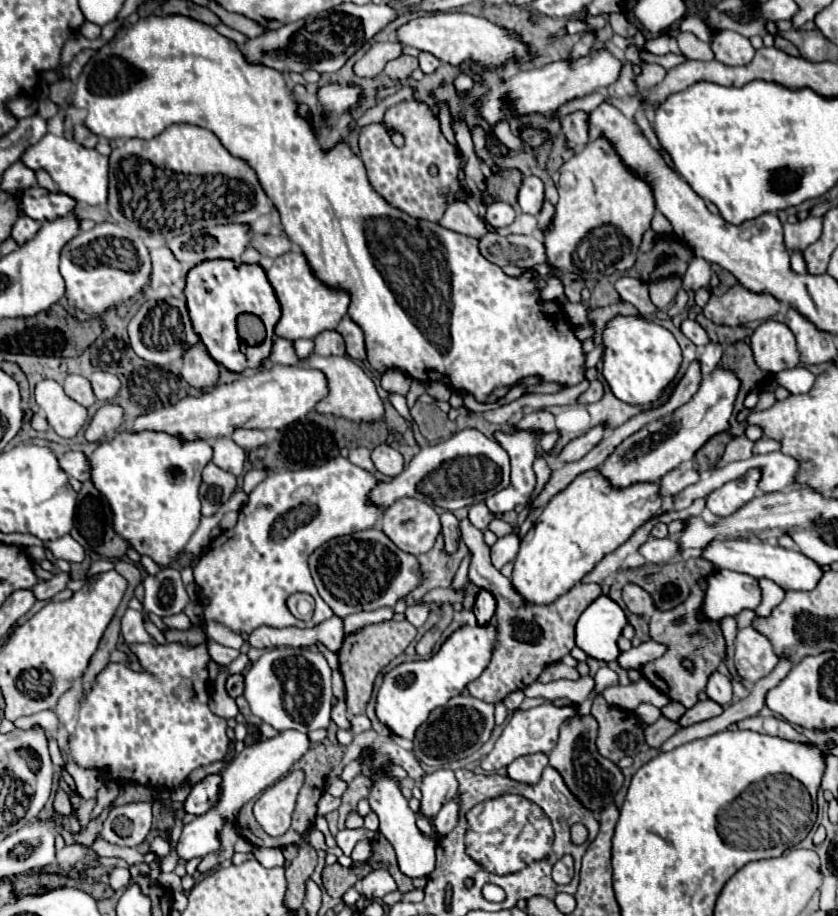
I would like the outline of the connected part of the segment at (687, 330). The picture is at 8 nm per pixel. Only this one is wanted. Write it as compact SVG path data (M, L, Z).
M693 319L683 321L681 331L683 331L683 335L685 335L685 337L689 337L689 339L699 347L699 349L701 349L701 347L705 347L705 345L709 343L709 335L707 335L707 331L705 331L697 321L693 321Z

